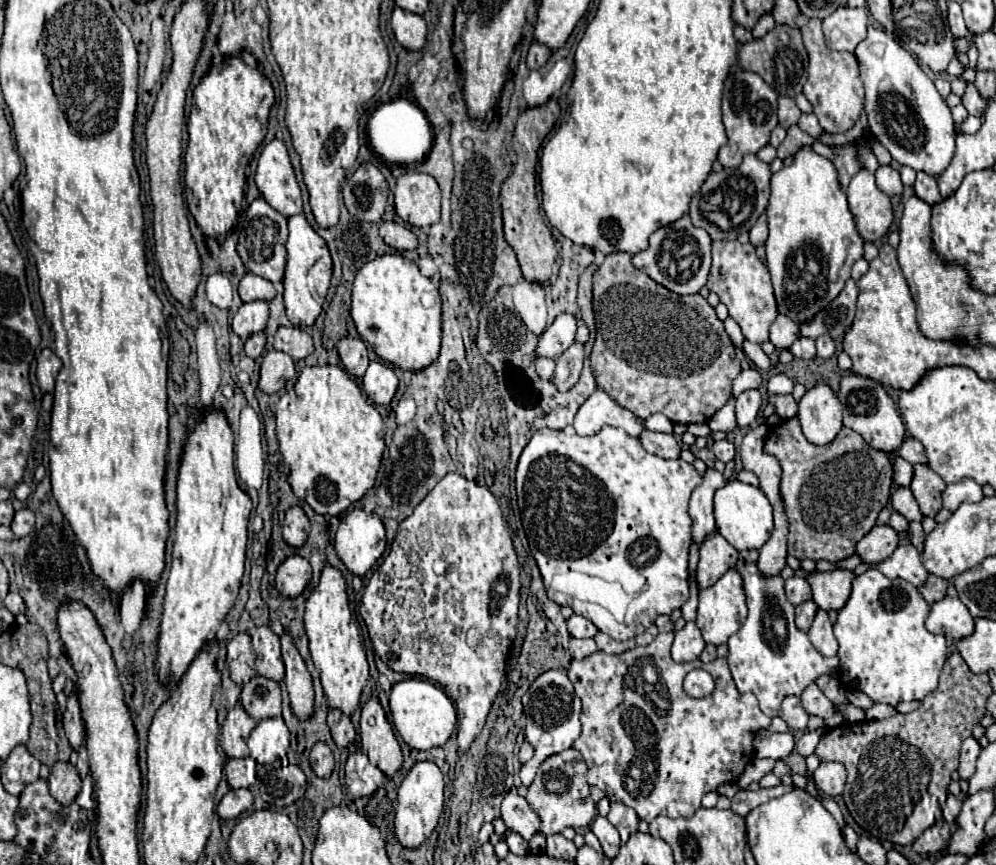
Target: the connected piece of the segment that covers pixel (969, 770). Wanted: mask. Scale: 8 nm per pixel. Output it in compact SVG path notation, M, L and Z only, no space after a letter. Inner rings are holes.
M974 736L966 738L964 744L962 744L962 750L960 750L960 766L958 766L958 774L962 780L970 780L974 770L976 770L976 760L978 760L978 754L980 754L980 744Z

